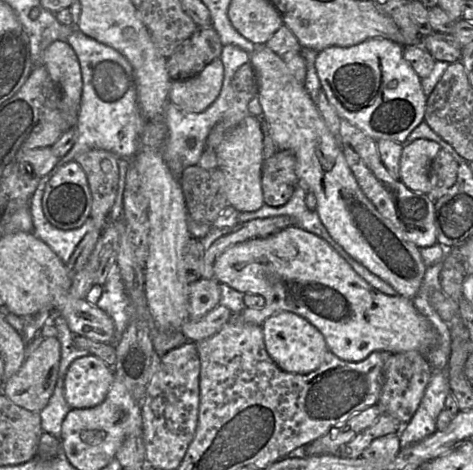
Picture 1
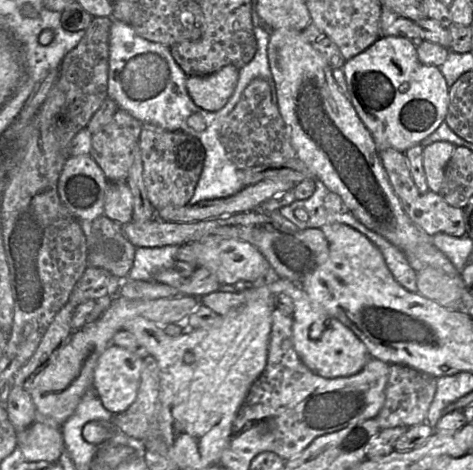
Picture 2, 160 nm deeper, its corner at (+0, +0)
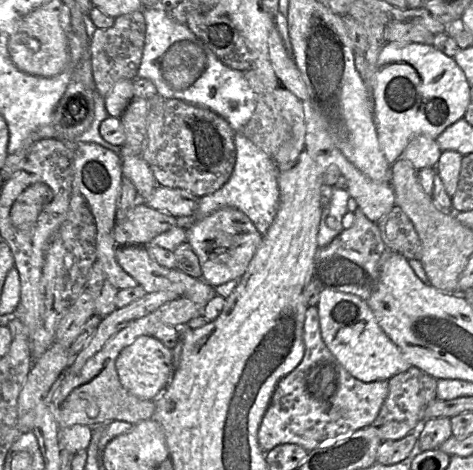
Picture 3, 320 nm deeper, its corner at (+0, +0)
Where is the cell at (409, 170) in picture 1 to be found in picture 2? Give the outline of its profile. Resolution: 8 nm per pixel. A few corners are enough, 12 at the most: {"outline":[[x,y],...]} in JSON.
{"outline":[[435,141],[423,151],[429,190],[439,193],[455,145]]}

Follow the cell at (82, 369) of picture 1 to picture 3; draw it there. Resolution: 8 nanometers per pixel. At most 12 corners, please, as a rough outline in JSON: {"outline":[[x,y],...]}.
{"outline":[[140,336],[118,355],[122,386],[156,400],[176,367],[176,352]]}

